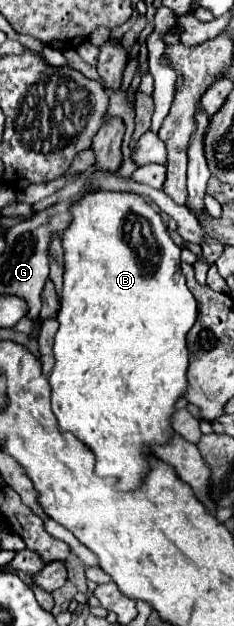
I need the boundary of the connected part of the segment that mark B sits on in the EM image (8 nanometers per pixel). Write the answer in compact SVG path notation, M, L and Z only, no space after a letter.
M86 191L74 205L70 205L72 221L66 227L66 235L62 235L62 249L64 249L64 287L62 287L62 307L58 313L58 333L54 337L54 369L48 377L52 387L52 411L58 419L58 425L64 431L74 433L82 443L86 443L94 455L96 455L96 473L98 475L114 475L118 481L120 491L136 489L142 481L142 477L148 473L148 463L144 461L144 455L150 453L148 445L166 443L166 437L170 437L170 415L174 413L174 403L178 397L182 397L186 389L186 369L188 369L188 349L186 349L186 333L196 321L196 299L190 293L186 279L180 269L180 247L170 239L168 229L162 221L162 217L154 211L150 203L138 193L130 191Z

